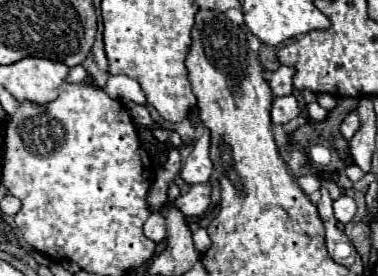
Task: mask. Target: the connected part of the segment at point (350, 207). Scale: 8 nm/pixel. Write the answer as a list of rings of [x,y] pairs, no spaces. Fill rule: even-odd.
[[[340,195],[340,199],[334,201],[334,217],[340,221],[340,223],[350,223],[352,217],[356,215],[356,203],[352,197],[348,195]]]

